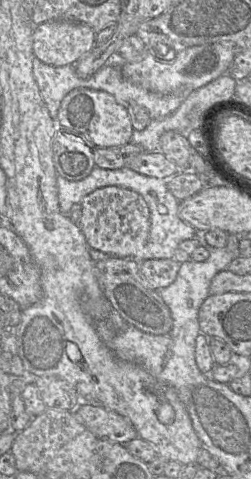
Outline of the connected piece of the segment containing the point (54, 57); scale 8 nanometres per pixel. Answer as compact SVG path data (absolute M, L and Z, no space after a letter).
M48 21L34 28L33 54L48 65L73 65L94 48L96 35L94 30L84 23Z

